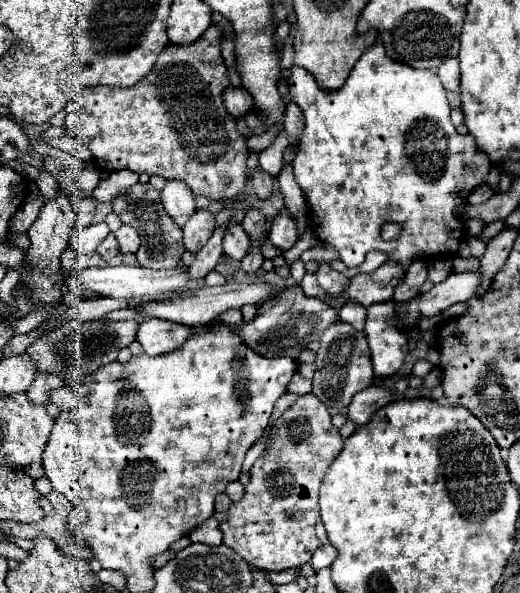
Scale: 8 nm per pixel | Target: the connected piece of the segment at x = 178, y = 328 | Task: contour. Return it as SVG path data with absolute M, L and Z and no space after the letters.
M150 318L142 322L136 332L136 340L142 344L148 356L160 356L172 352L178 346L182 346L182 342L188 336L190 336L188 326L168 322L168 320L158 320L158 318Z

